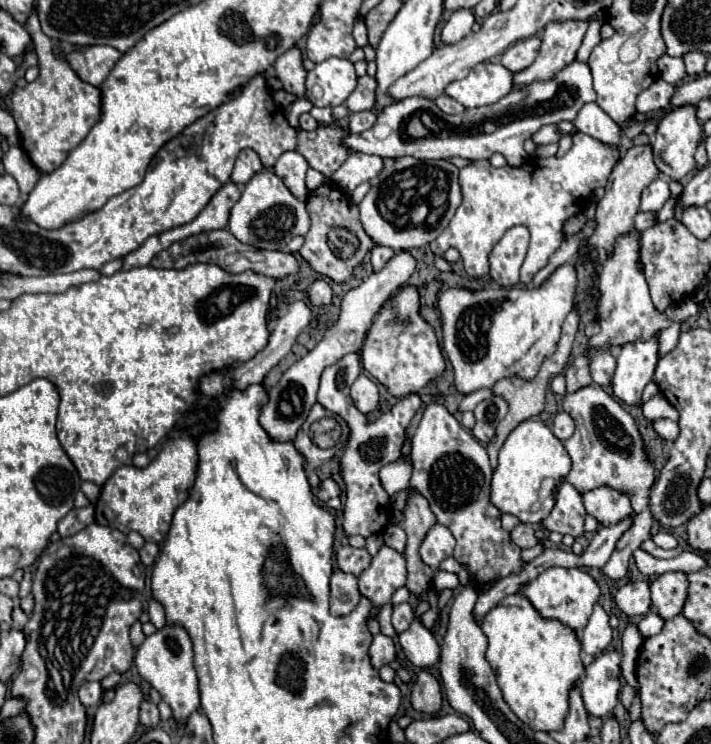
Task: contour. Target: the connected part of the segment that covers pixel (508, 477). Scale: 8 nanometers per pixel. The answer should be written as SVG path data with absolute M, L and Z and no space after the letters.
M527 419L519 423L509 437L505 439L499 451L499 465L493 473L491 481L491 503L501 513L511 513L519 517L523 523L539 523L543 521L555 503L555 489L547 499L539 497L539 489L545 479L565 481L567 473L571 471L571 459L563 447L563 443L553 435L553 431L535 419Z

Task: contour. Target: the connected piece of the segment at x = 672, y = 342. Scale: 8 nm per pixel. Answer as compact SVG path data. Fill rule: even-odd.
M673 323L671 327L667 327L659 333L659 355L665 355L667 351L671 351L677 345L679 333L681 333L681 323Z

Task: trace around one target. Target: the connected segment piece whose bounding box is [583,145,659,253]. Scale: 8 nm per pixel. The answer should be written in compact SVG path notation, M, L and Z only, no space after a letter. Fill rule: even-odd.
M635 145L617 161L617 165L613 167L613 171L609 175L609 185L605 187L605 197L597 203L597 229L583 243L585 251L589 251L591 247L597 247L597 249L605 249L607 253L611 253L615 237L633 229L633 219L639 211L641 191L657 175L659 175L659 171L657 171L657 165L653 163L653 151L651 151L649 145Z

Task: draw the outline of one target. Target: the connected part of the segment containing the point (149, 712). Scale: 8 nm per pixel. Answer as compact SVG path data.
M149 699L143 701L141 705L141 725L145 727L157 727L159 725L159 709L155 703L151 703Z

